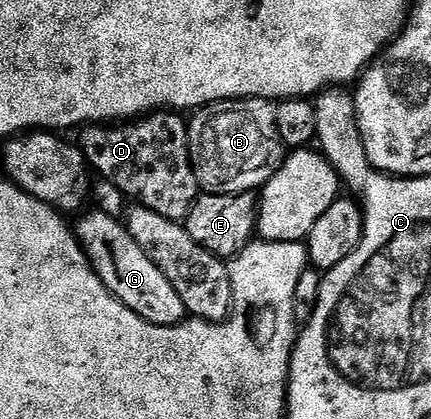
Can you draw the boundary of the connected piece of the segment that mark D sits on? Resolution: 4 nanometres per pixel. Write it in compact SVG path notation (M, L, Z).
M159 111L125 123L88 125L78 135L76 144L97 176L112 179L131 202L164 215L164 219L185 222L200 190L192 167L190 126L181 112Z

